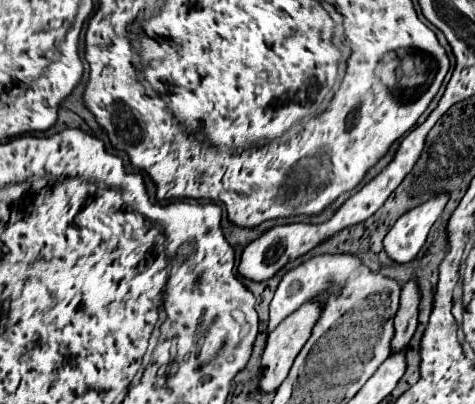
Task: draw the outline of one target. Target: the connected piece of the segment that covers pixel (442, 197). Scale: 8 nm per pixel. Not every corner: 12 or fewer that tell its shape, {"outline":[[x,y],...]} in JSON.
{"outline":[[450,192],[404,212],[384,248],[400,264],[414,260]]}

